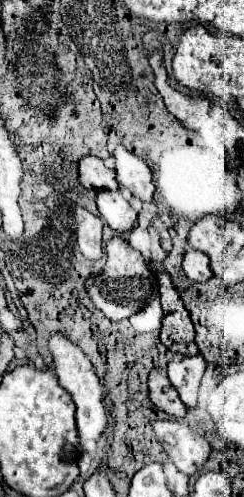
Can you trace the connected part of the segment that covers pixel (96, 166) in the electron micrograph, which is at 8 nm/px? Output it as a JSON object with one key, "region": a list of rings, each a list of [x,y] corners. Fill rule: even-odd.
{"region":[[[81,157],[79,159],[79,181],[87,189],[117,189],[115,171],[107,169],[99,157]]]}

